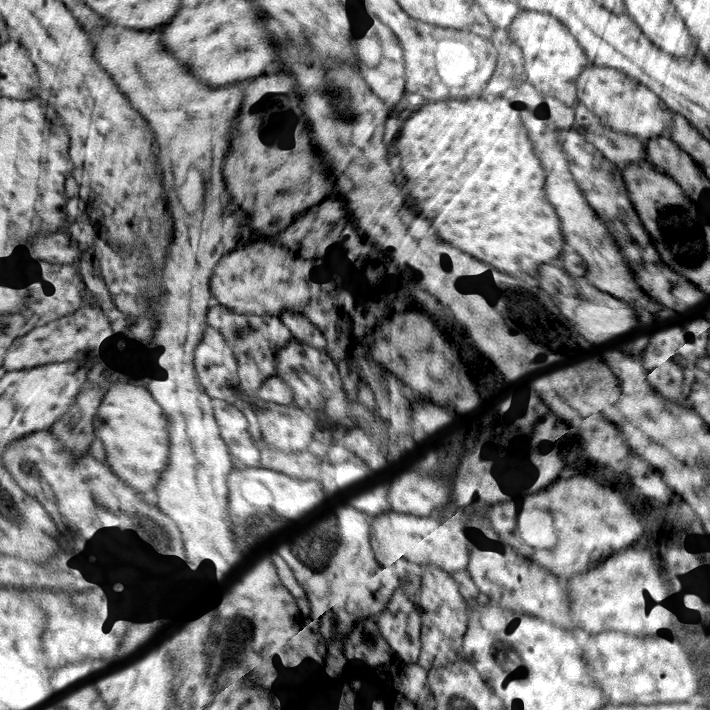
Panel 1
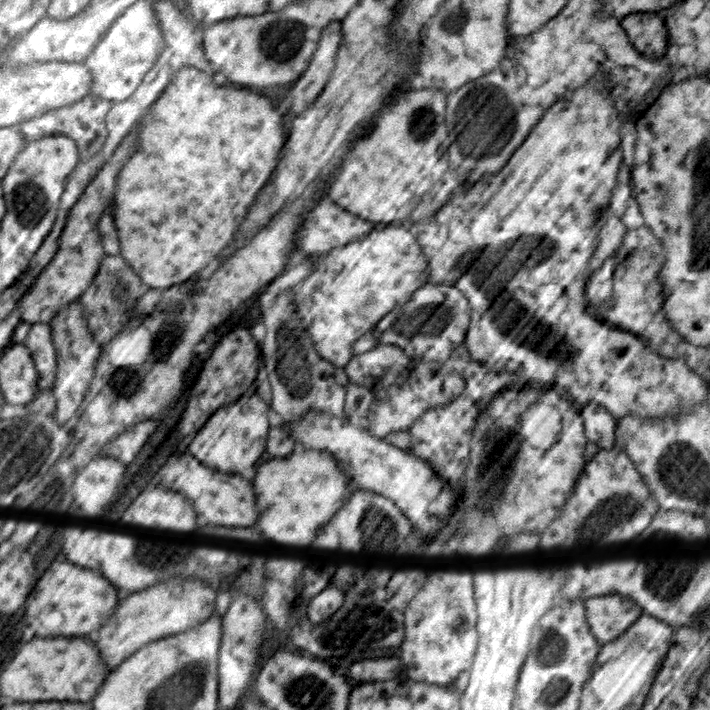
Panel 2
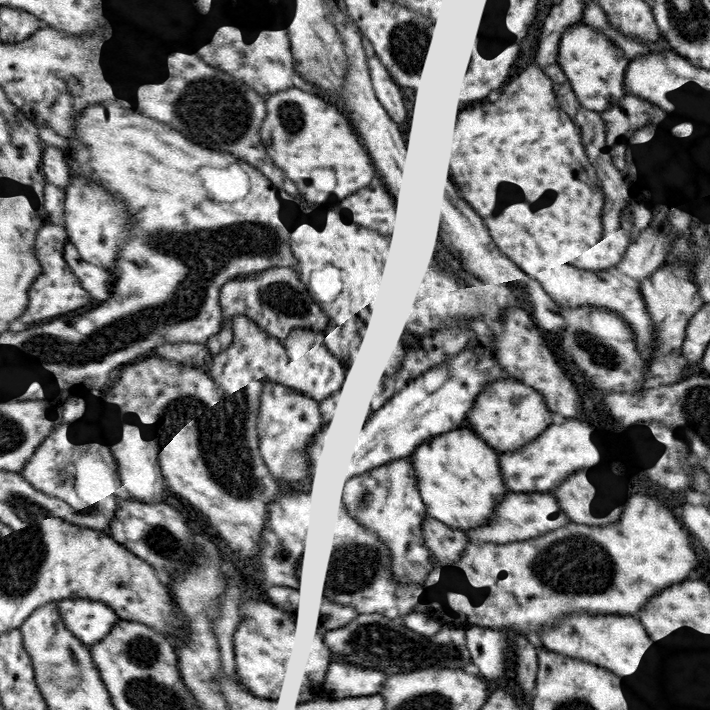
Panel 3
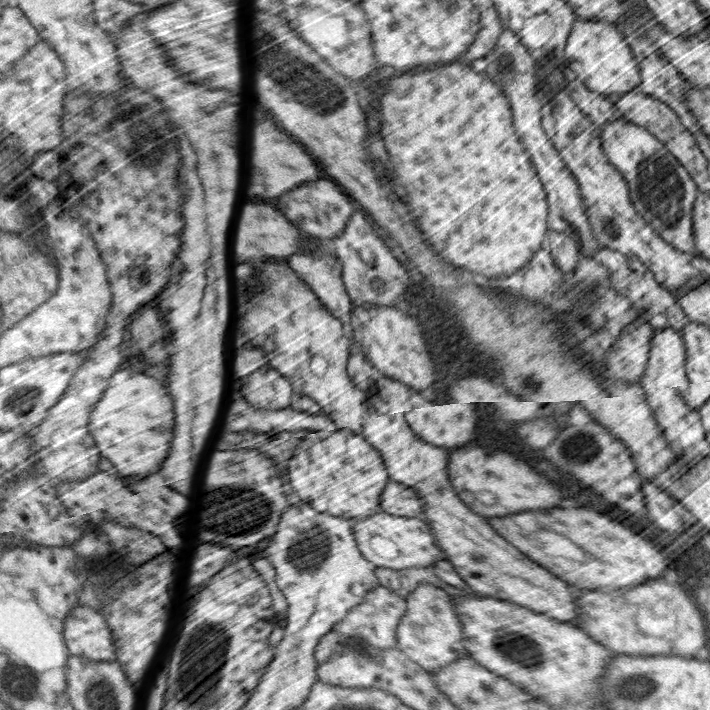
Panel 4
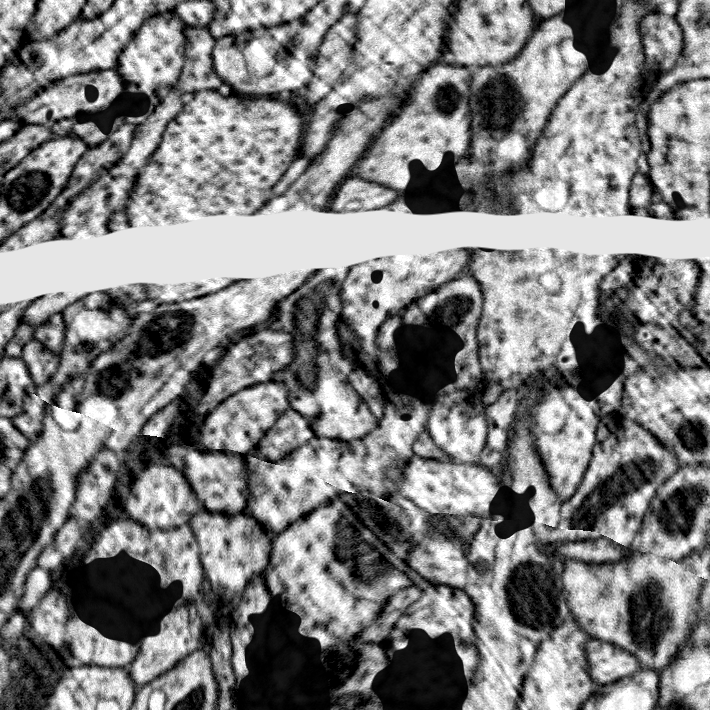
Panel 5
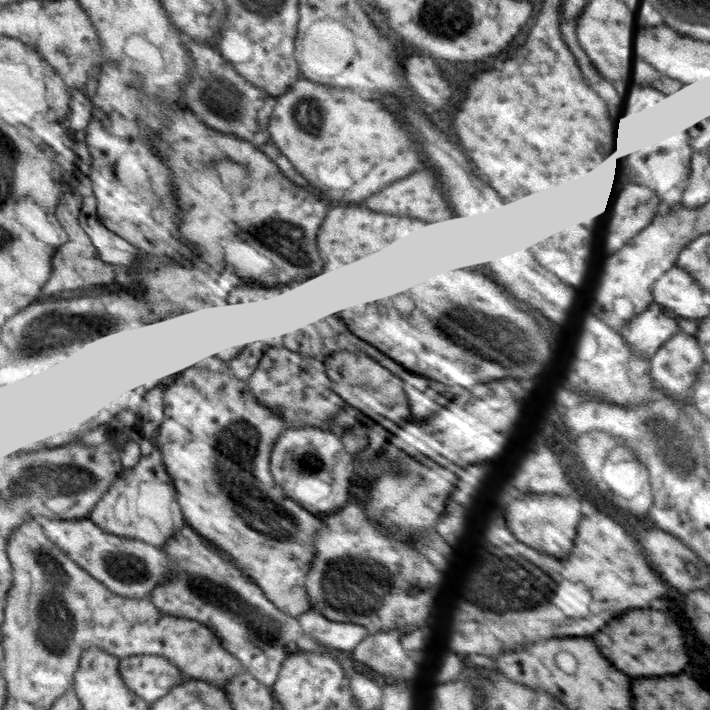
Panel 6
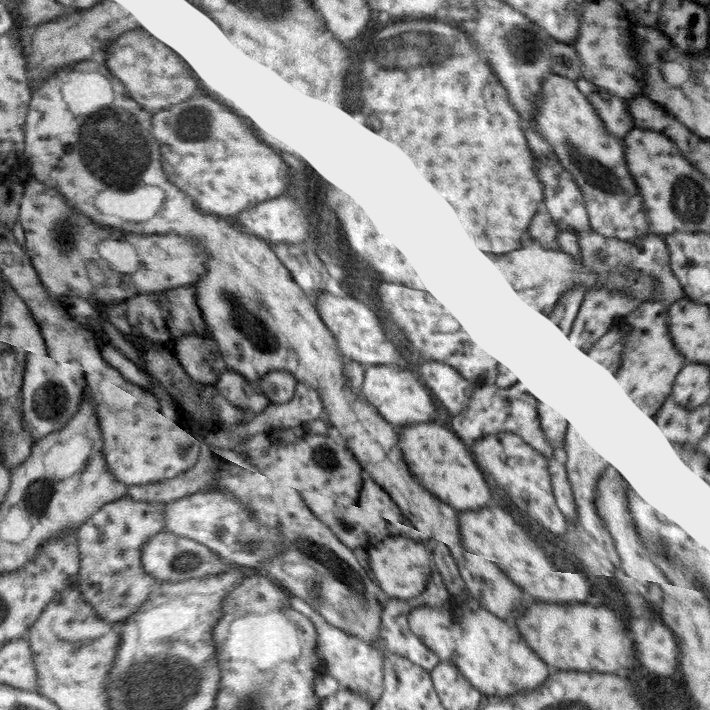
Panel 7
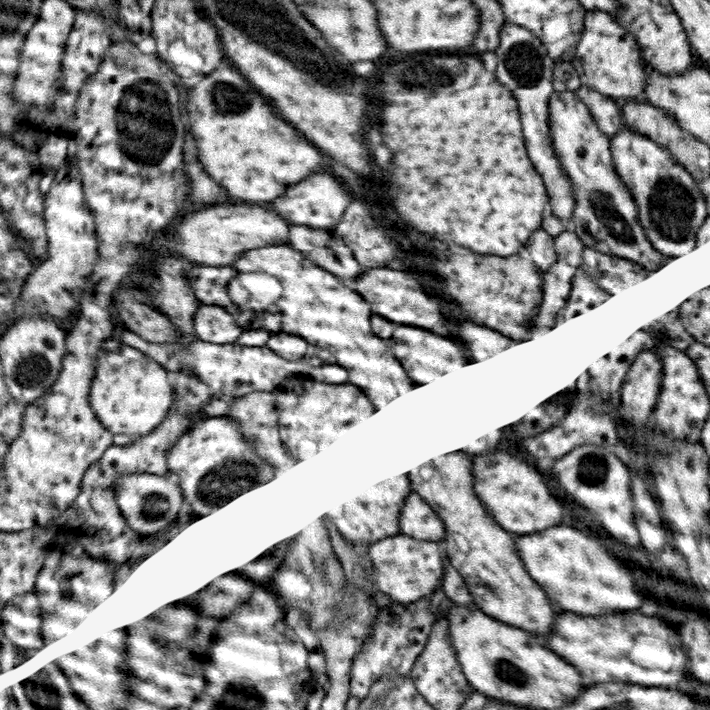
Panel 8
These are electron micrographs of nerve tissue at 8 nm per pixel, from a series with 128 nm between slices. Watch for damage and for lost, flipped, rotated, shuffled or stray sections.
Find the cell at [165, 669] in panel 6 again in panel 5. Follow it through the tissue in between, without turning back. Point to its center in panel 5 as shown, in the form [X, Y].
[604, 662]

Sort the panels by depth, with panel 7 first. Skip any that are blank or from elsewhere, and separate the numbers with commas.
7, 8, 4, 1, 5, 2, 3, 6

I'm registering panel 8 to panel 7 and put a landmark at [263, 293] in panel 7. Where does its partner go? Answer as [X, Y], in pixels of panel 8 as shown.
[280, 270]

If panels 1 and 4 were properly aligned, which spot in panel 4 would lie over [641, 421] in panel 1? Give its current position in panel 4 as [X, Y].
[660, 457]

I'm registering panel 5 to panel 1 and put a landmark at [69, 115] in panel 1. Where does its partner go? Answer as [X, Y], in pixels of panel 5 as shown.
[627, 93]

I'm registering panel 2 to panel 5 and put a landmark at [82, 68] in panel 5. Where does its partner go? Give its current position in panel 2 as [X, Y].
[61, 61]

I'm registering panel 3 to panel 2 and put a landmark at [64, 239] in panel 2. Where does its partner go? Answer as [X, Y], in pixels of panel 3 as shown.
[676, 227]

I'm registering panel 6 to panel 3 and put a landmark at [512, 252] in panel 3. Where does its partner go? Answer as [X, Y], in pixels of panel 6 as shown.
[549, 268]

